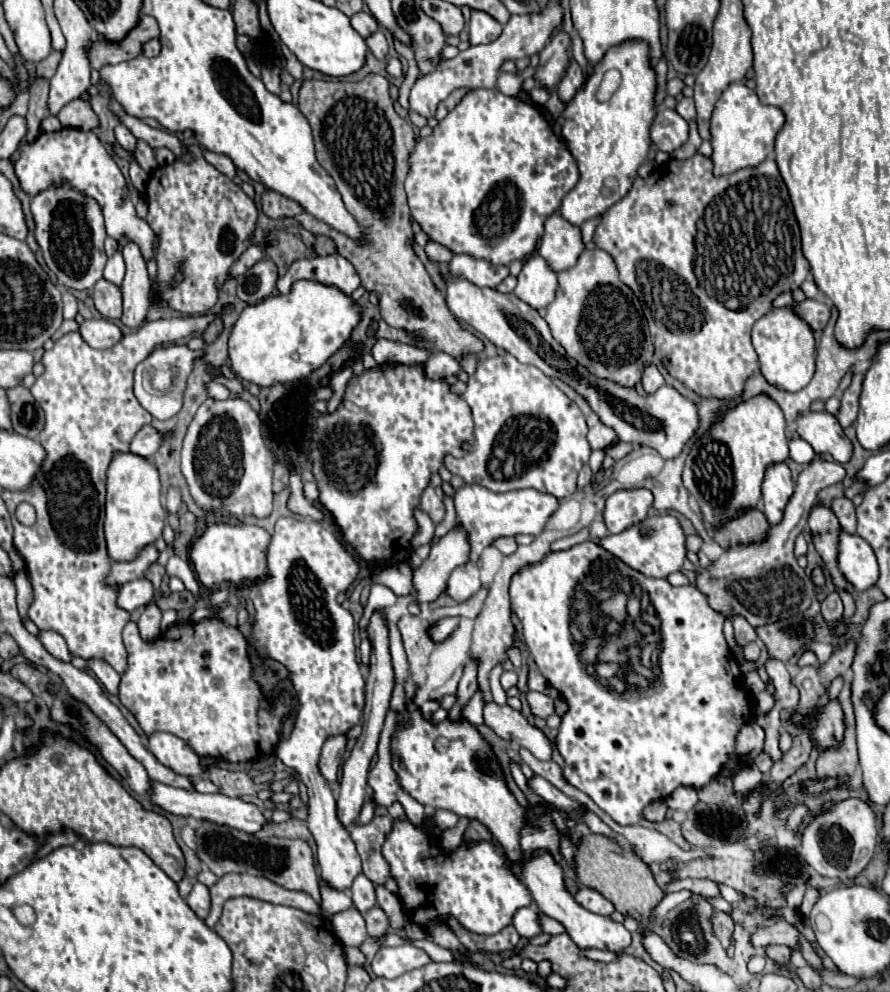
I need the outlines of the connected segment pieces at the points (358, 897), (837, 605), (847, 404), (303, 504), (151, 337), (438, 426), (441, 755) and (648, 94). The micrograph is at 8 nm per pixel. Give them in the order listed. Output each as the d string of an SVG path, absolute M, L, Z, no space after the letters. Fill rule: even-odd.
M358 875L350 887L352 891L352 901L354 905L358 907L360 913L366 913L368 909L372 909L376 905L376 895L374 895L374 883L364 877L364 875Z
M836 591L828 593L826 599L822 601L822 617L826 621L834 621L834 619L842 617L842 601L840 601L840 597L838 597Z
M856 373L854 379L852 379L852 385L844 391L844 397L842 397L842 405L840 405L840 413L838 413L838 421L842 427L848 427L856 415L858 415L858 395L860 395L860 389L862 389L862 375Z
M290 461L290 489L292 489L292 497L288 501L288 507L294 511L294 513L300 513L300 515L310 515L312 519L322 519L324 513L314 507L304 495L302 495L302 481L300 481L300 475L296 473L294 469L294 461Z
M214 313L208 315L194 315L194 317L180 317L170 321L146 321L138 327L132 335L124 335L120 343L112 349L94 349L84 343L78 331L66 333L56 341L52 349L48 349L42 357L42 365L46 367L44 373L34 381L32 395L40 403L46 413L46 427L40 433L40 445L46 449L46 461L42 465L40 475L32 481L26 491L2 491L2 499L12 515L14 525L14 545L18 553L24 557L26 571L32 581L34 589L34 603L30 605L28 617L36 623L40 631L56 631L60 633L68 649L74 657L82 659L102 659L114 667L116 673L124 673L126 657L122 643L122 629L130 621L130 613L116 607L118 587L108 587L104 579L108 577L112 559L108 559L108 549L104 541L104 495L106 495L106 469L112 461L116 451L128 451L132 437L138 433L142 425L152 421L152 415L136 403L132 383L134 383L134 369L140 361L144 361L156 345L162 343L176 343L188 335L202 333L210 321L214 321ZM18 503L30 503L36 509L36 525L26 527L14 517Z
M382 363L382 365L376 365L372 369L364 369L360 375L354 375L348 385L346 385L346 391L344 391L344 399L340 403L340 407L334 411L334 413L326 413L326 415L318 415L314 417L314 423L312 423L312 429L314 433L318 435L318 439L310 441L308 445L308 461L312 463L312 475L316 479L316 485L318 485L318 491L320 491L320 497L318 497L318 503L332 513L334 517L334 523L340 527L342 531L342 537L346 539L346 543L350 543L358 555L364 559L364 561L388 561L388 563L404 563L410 559L410 553L412 553L412 537L416 535L418 531L418 523L414 519L414 511L416 507L420 505L420 495L424 491L424 487L428 487L430 483L430 477L434 473L438 473L438 469L444 465L444 457L446 455L452 455L452 457L460 457L460 455L466 455L468 451L472 451L474 447L474 435L472 435L472 413L470 413L470 407L468 403L464 403L462 395L460 393L452 393L450 391L450 385L444 381L444 379L424 379L424 363L418 363L418 365L396 365L396 363ZM468 443L468 449L464 449L462 445Z
M414 711L408 725L398 725L392 741L392 767L400 775L402 787L424 807L448 809L460 817L478 819L484 823L492 835L502 843L508 857L518 861L520 849L520 829L526 823L524 807L508 791L502 769L490 749L490 745L480 737L480 733L468 723L454 723L444 719L440 725L432 725Z
M632 39L610 47L604 59L590 69L588 79L576 91L564 113L553 125L554 134L566 141L580 169L576 187L564 197L560 207L560 215L564 219L574 225L582 225L586 219L598 217L608 211L628 193L636 179L638 167L646 161L646 155L652 147L650 125L656 115L654 99L656 71L650 65L650 47L646 41ZM608 69L618 69L622 73L622 83L610 97L610 101L600 103L596 99L596 89Z

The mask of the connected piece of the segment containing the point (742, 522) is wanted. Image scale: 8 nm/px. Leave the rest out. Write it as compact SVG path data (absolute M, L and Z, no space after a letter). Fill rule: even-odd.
M744 511L740 519L732 519L732 523L724 523L714 531L714 541L728 549L728 543L752 543L762 541L768 531L768 521L762 511Z

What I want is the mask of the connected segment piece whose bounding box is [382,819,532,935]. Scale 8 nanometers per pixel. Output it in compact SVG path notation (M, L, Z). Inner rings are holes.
M408 819L394 821L382 853L390 863L390 873L398 881L400 899L408 917L416 911L416 923L428 927L436 917L454 915L466 929L480 935L494 935L510 925L516 909L532 903L528 887L504 867L504 857L494 851L492 843L482 841L472 849L462 845L456 853L444 853L424 831Z

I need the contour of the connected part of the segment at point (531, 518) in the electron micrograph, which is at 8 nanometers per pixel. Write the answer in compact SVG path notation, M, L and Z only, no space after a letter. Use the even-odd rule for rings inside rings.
M466 485L456 491L454 505L456 505L458 523L462 523L470 535L470 547L472 547L470 561L476 561L478 555L482 553L482 549L488 547L498 537L504 537L504 535L514 537L520 533L538 535L544 529L550 515L558 509L560 499L556 499L554 495L544 495L540 491L532 491L532 489L494 493L480 485Z

